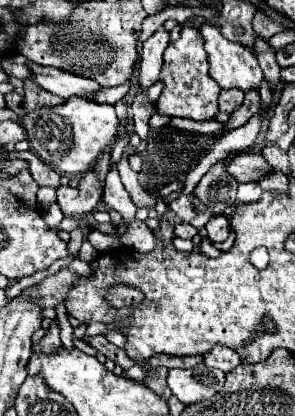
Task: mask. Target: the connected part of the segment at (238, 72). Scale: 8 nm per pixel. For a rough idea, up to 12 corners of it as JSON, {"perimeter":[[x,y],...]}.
{"perimeter":[[201,23],[209,75],[221,89],[259,89],[251,49]]}

